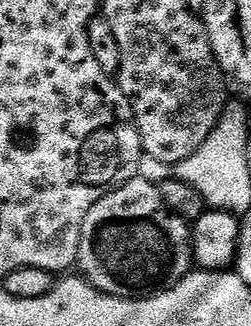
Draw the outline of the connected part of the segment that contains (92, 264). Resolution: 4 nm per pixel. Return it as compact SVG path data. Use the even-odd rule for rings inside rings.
M137 178L126 182L121 188L113 188L110 192L101 195L98 202L94 202L94 206L90 210L90 214L86 214L86 222L82 226L82 238L80 239L80 249L76 255L78 268L81 268L83 279L87 280L93 288L104 292L108 296L120 296L124 300L135 300L142 296L154 296L157 292L162 292L166 288L172 288L180 279L187 276L193 271L194 261L192 258L192 229L189 221L182 219L178 214L171 212L166 206L166 202L162 202L160 197L160 189L155 183L144 180L145 178Z

